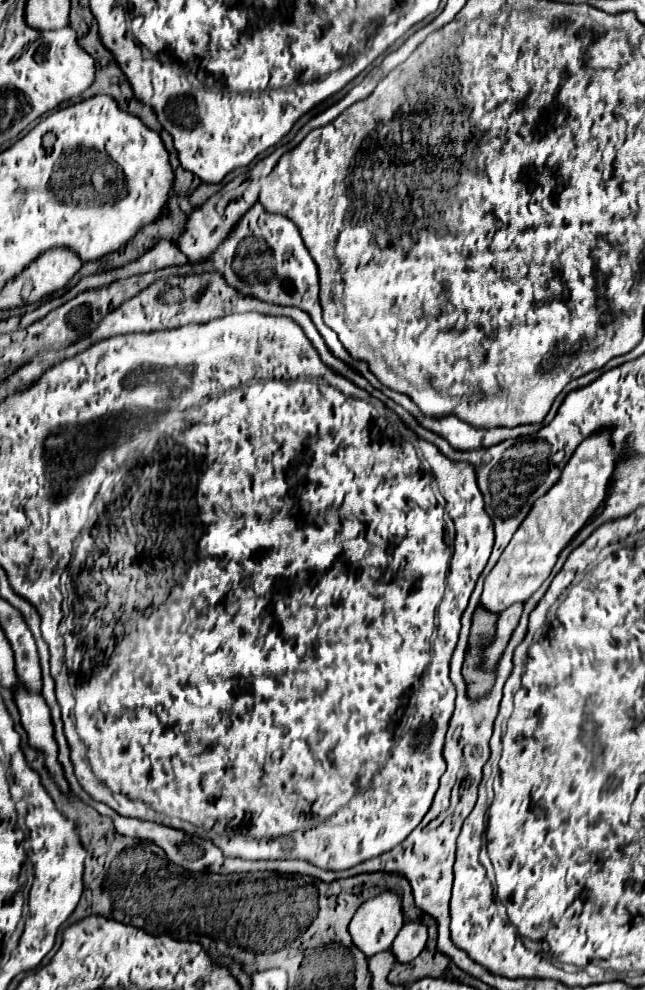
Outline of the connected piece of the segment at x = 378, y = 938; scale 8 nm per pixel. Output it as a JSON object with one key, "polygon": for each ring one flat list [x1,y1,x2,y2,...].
{"polygon":[[381,892,365,902,353,916,349,932,353,944,367,957,391,949,403,926,403,912,395,892]]}

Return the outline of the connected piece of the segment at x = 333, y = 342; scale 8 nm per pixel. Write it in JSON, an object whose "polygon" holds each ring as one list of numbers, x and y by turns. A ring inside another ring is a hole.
{"polygon":[[255,202,243,214,243,218,237,222,237,226,233,226,233,230,225,238,225,242,205,260,205,266,219,268,219,272,223,272,223,278,231,286,239,288,239,292,243,292,243,294,255,296,259,300,265,300,265,302,271,302,277,306,295,306,295,308,307,310,313,324,317,326,319,334,323,336,327,348,333,352,333,356,337,356,339,360,343,360,345,364,355,368,361,376,371,374,369,368,365,366,365,362,359,362,359,360,353,360,351,356,347,356,347,352,343,350,343,346,335,334,321,332,321,326,325,326,325,324,323,324,321,306,319,306,317,268,299,236,297,226,287,216,269,214,269,212,265,212,265,208,259,202],[237,236,239,236,239,244,235,244],[237,248,239,248,239,258,237,258],[235,260,239,260,239,268,235,268]]}

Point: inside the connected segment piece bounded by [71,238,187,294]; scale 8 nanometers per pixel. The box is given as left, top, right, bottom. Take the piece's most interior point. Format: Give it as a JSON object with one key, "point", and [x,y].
{"point":[163,253]}

